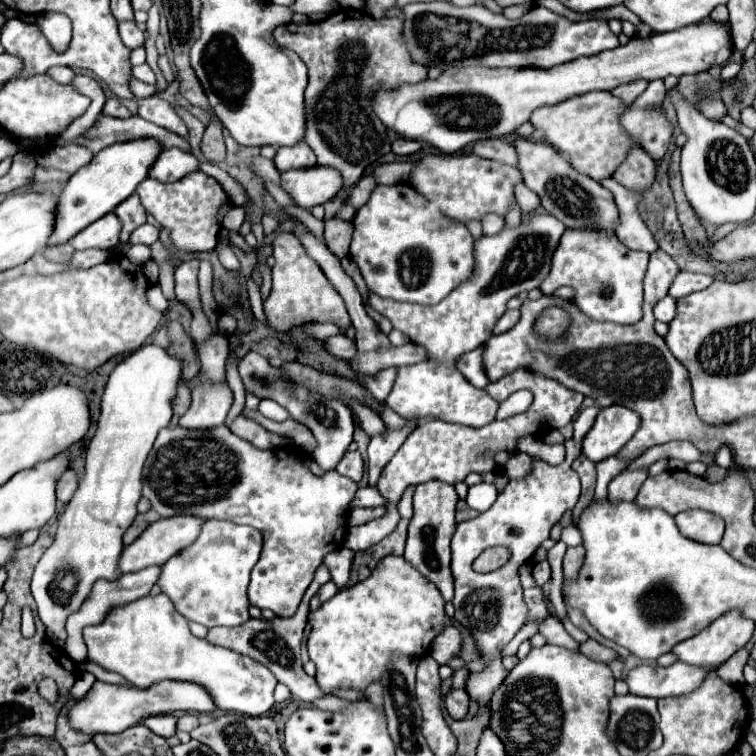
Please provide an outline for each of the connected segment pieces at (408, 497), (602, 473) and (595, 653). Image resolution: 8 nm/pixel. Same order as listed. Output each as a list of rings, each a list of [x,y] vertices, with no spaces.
[[[408,487],[408,491],[402,495],[402,499],[400,499],[400,503],[398,503],[398,513],[400,513],[400,517],[402,519],[410,519],[412,517],[412,489],[414,487]]]
[[[618,455],[606,459],[604,463],[598,463],[598,485],[596,485],[596,495],[594,499],[606,499],[606,487],[610,483],[612,477],[616,477],[622,469],[626,469],[630,465],[630,459],[622,459]]]
[[[588,639],[586,643],[580,645],[580,653],[586,655],[588,659],[592,659],[592,661],[600,661],[600,663],[610,663],[610,661],[614,661],[614,659],[618,657],[616,651],[604,647],[604,645],[600,645],[600,643],[592,641],[592,639]]]

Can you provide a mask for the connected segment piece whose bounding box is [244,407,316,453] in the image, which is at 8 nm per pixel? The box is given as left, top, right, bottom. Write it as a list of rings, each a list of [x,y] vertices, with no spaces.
[[[247,407],[244,408],[244,413],[246,413],[250,419],[258,421],[258,423],[260,423],[262,427],[266,427],[268,431],[292,439],[300,449],[304,449],[304,451],[308,451],[308,453],[312,453],[312,449],[316,447],[316,439],[312,437],[312,433],[310,433],[304,425],[296,423],[294,419],[288,419],[288,421],[284,421],[284,423],[276,423],[276,421],[264,419],[260,411],[250,411]]]

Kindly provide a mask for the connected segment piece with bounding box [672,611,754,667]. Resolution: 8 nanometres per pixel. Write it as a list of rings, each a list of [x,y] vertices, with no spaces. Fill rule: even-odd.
[[[738,611],[734,613],[726,613],[722,617],[718,617],[716,621],[712,621],[712,625],[708,625],[706,629],[702,629],[698,635],[690,637],[688,641],[682,641],[680,645],[676,645],[676,649],[672,649],[672,653],[688,665],[700,665],[700,667],[714,667],[720,665],[724,661],[728,661],[740,647],[744,647],[754,631],[754,621],[744,619]]]

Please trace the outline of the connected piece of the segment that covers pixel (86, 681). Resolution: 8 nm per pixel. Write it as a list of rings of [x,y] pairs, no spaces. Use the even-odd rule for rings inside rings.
[[[84,673],[84,677],[80,677],[80,679],[72,685],[70,695],[72,695],[72,697],[76,697],[76,699],[84,697],[84,695],[88,693],[88,689],[92,687],[92,683],[94,683],[94,681],[96,681],[96,677],[94,677],[92,673]]]

